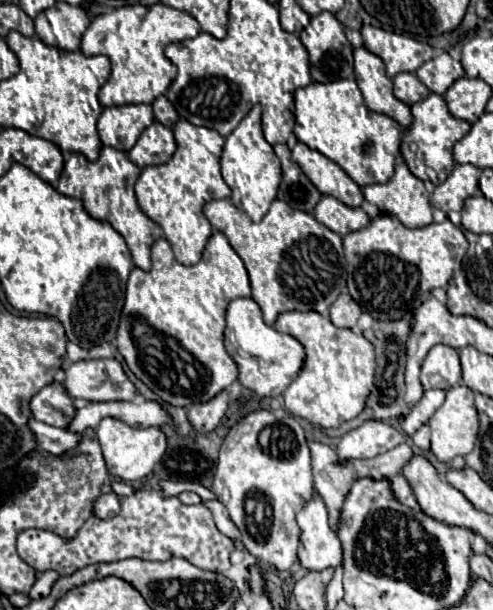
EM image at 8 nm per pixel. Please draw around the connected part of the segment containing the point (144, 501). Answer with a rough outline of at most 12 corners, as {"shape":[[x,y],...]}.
{"shape":[[160,486],[74,538],[22,530],[20,558],[70,576],[132,556],[226,572],[234,542],[208,506]]}

